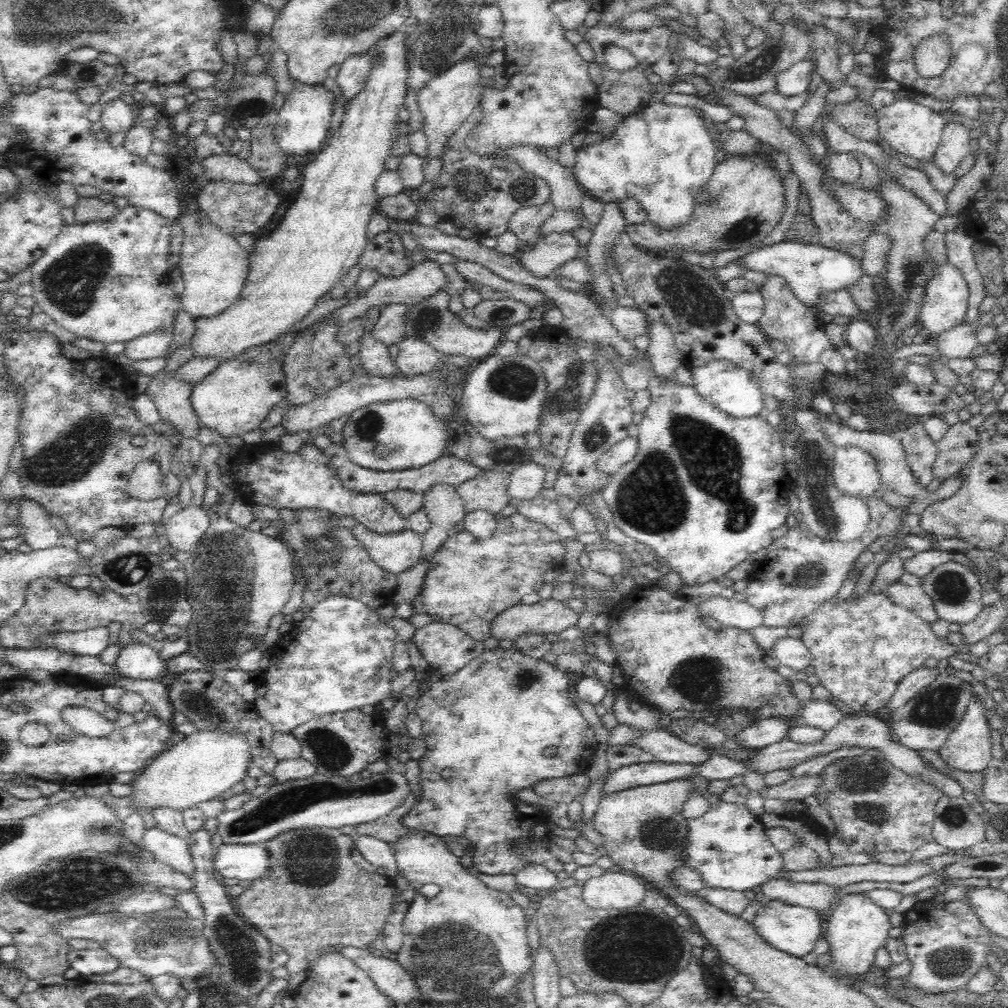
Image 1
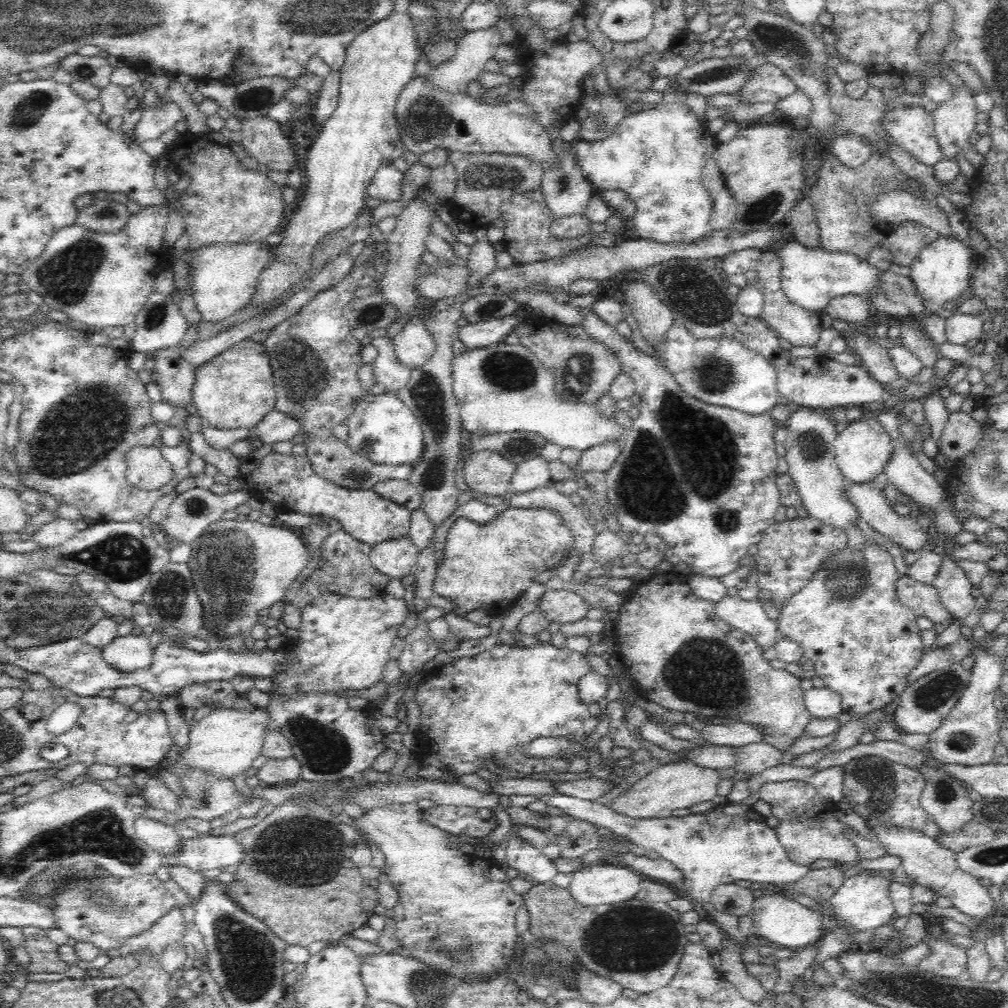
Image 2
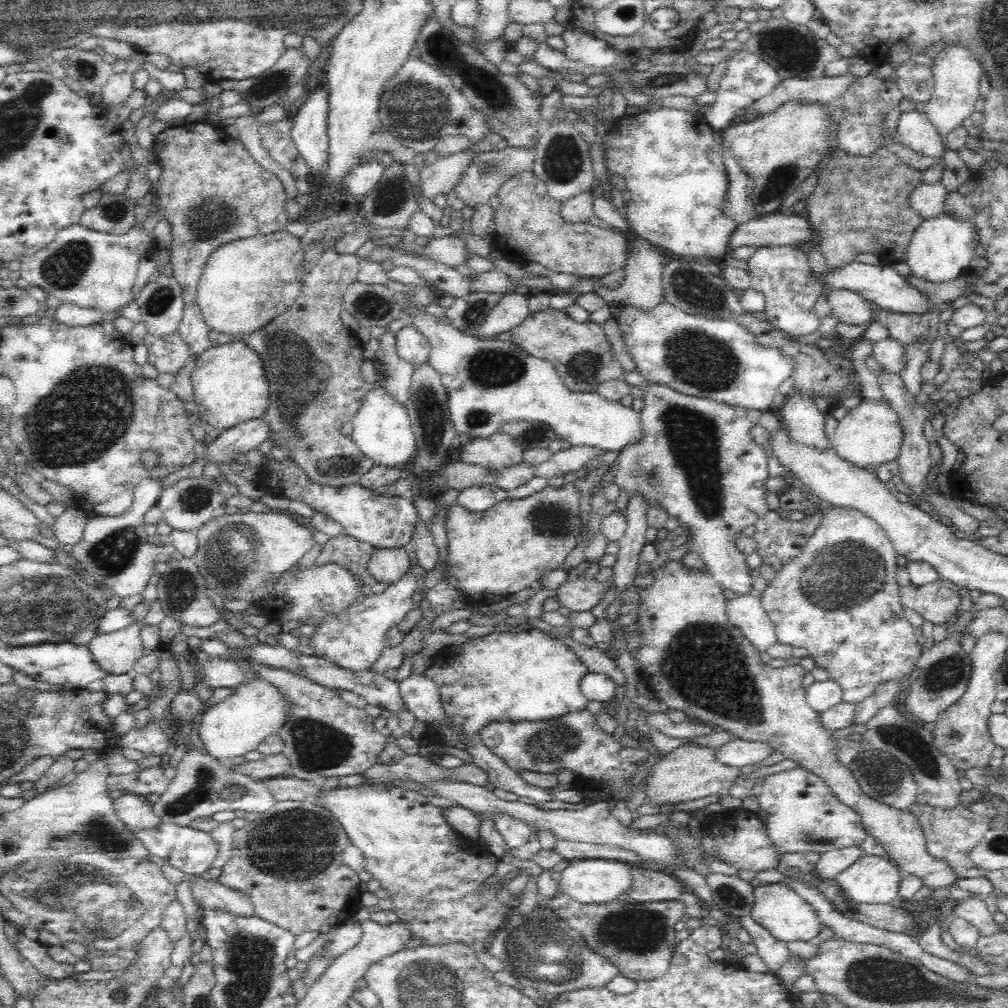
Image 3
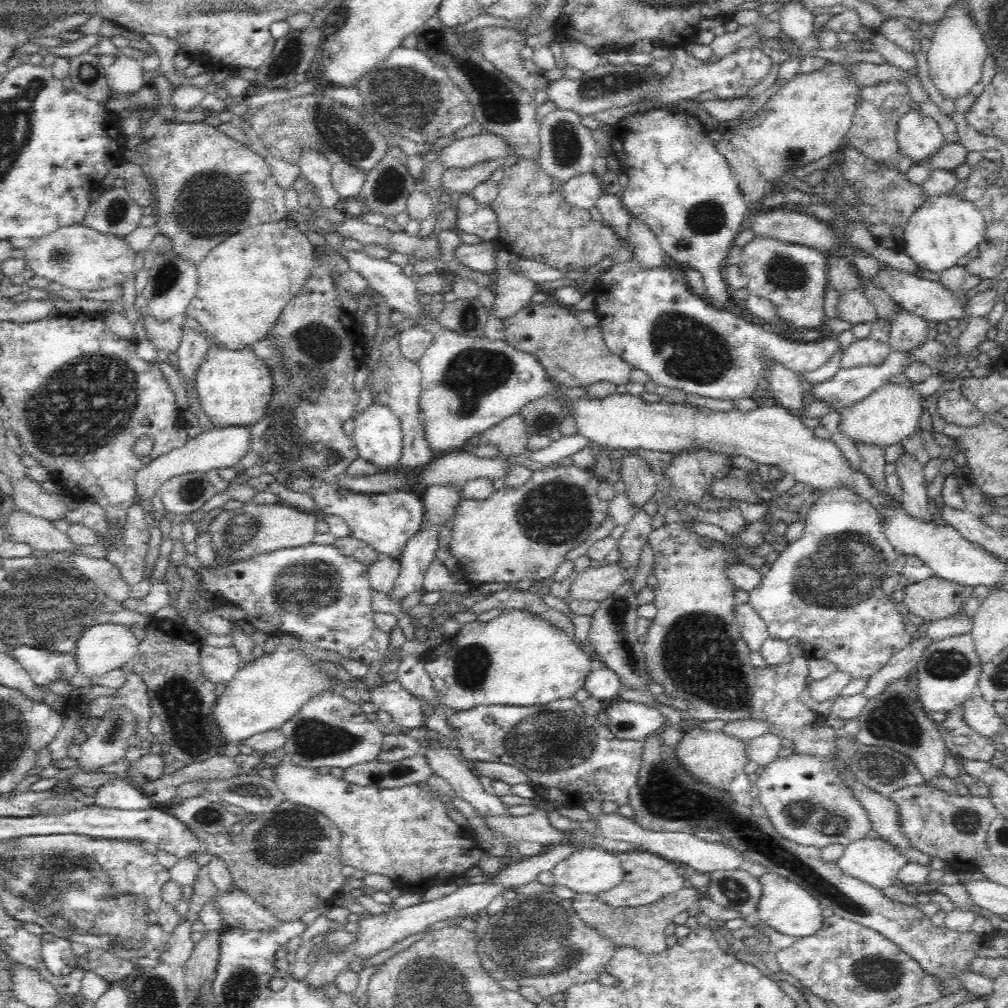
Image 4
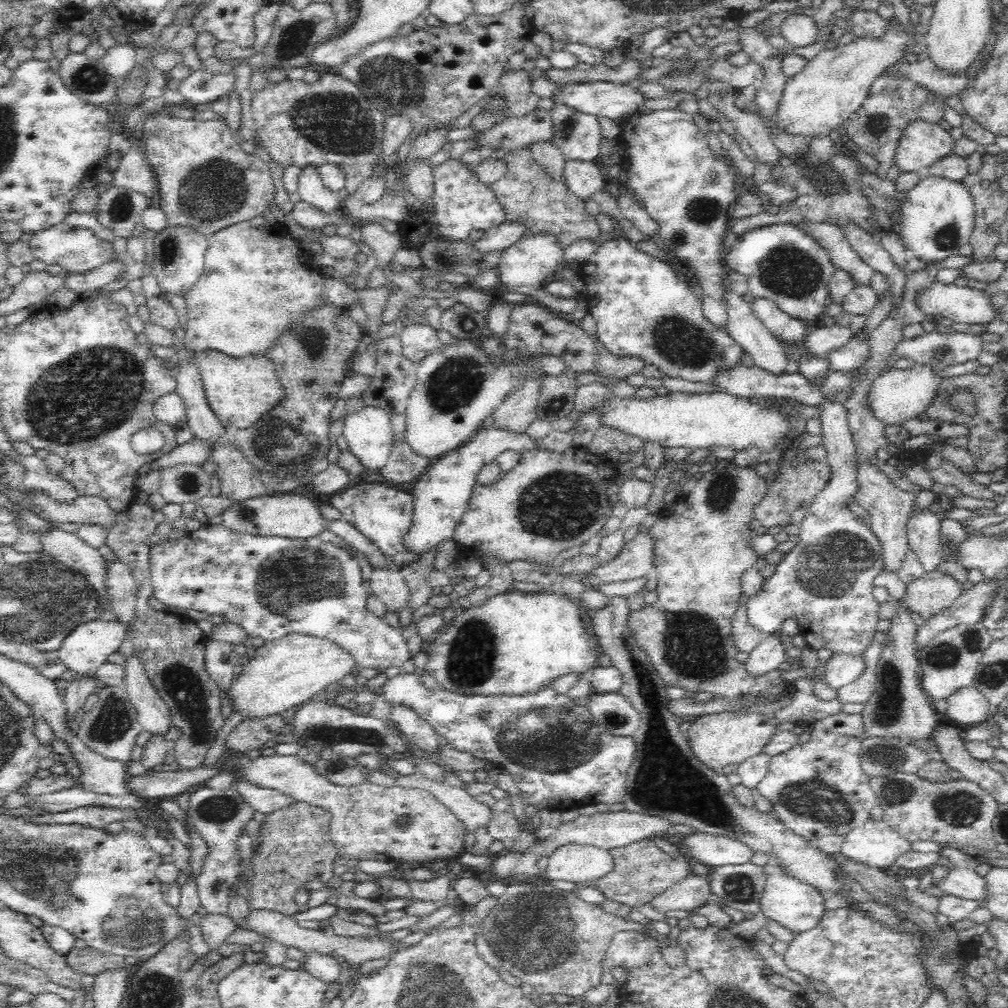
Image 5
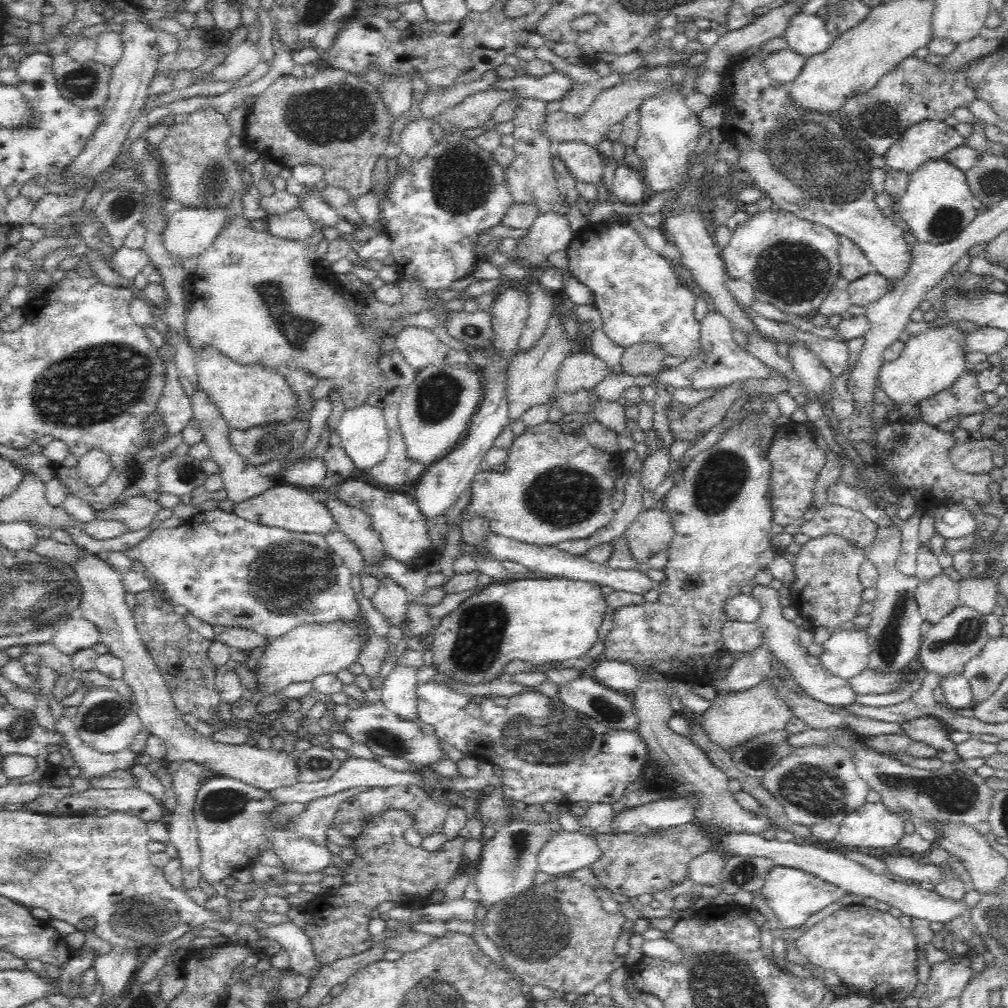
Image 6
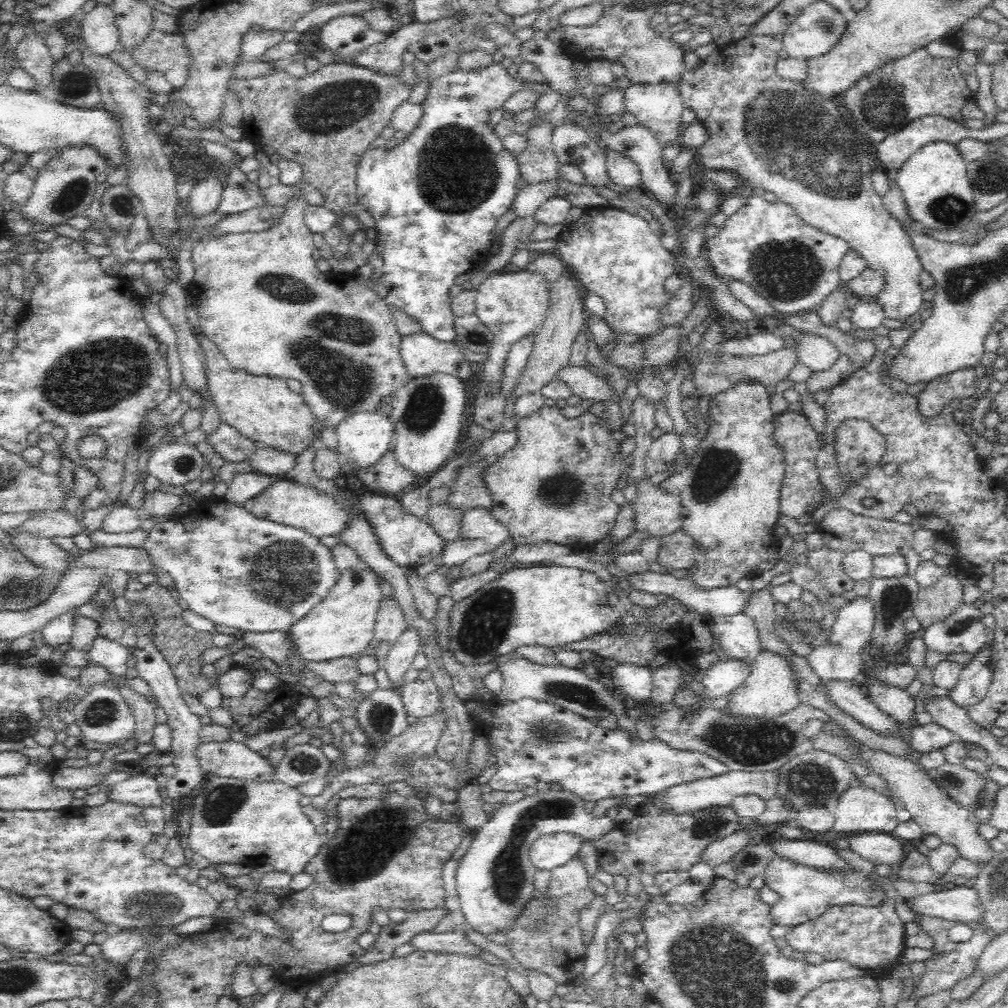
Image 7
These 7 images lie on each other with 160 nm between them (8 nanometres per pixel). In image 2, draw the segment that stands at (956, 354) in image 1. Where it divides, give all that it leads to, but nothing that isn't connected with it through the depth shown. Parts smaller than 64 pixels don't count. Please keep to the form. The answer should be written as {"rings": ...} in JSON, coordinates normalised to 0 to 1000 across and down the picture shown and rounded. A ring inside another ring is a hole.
{"rings":[[[948,311],[938,317],[939,339],[957,343],[961,338],[972,336],[979,322],[970,312]]]}

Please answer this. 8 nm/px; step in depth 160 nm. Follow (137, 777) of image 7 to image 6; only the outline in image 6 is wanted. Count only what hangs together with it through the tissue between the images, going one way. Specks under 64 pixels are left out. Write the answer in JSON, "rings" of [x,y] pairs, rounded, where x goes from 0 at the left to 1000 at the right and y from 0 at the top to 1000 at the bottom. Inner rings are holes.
{"rings":[[[90,782],[84,786],[73,786],[57,799],[58,804],[79,808],[84,803],[107,803],[111,806],[135,807],[146,817],[165,811],[163,801],[149,786],[139,782]]]}

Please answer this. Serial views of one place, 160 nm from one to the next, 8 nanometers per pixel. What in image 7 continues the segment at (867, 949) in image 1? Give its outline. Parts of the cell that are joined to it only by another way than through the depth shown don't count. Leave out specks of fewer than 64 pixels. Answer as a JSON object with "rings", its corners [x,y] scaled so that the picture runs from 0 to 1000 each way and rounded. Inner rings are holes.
{"rings":[[[843,780],[831,792],[826,824],[829,826],[879,825],[891,819],[891,800],[883,790],[863,780]]]}

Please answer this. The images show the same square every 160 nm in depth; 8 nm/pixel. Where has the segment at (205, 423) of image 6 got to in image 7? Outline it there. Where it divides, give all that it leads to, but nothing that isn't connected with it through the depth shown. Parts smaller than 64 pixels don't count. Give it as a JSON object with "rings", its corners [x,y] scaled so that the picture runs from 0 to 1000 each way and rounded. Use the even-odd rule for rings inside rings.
{"rings":[[[253,467],[234,470],[226,480],[222,495],[227,499],[241,502],[270,480],[270,471]]]}

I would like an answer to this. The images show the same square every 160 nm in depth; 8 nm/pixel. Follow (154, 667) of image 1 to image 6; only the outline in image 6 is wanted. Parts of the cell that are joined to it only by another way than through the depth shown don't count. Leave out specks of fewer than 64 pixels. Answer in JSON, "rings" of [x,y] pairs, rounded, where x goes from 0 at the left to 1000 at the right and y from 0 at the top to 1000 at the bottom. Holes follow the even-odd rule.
{"rings":[[[74,609],[56,620],[50,637],[61,648],[71,651],[78,643],[91,642],[99,638],[99,635],[93,619]]]}

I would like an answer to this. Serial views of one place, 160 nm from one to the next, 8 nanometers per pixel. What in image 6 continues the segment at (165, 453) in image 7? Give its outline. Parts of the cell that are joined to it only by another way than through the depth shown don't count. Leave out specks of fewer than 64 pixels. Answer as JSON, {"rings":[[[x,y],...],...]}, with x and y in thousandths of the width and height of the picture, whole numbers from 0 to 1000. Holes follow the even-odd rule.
{"rings":[[[188,449],[183,452],[165,453],[156,464],[155,476],[157,488],[166,488],[175,492],[188,490],[190,486],[200,482],[206,474],[199,465],[198,457]]]}

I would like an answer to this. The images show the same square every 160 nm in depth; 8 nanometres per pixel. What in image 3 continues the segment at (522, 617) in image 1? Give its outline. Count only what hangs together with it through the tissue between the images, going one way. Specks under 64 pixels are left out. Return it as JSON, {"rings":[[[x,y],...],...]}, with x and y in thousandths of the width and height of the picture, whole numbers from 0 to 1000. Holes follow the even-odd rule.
{"rings":[[[589,567],[579,572],[562,576],[552,584],[552,591],[556,601],[566,607],[581,607],[591,601],[601,587],[604,586],[606,577],[593,577],[589,575]]]}

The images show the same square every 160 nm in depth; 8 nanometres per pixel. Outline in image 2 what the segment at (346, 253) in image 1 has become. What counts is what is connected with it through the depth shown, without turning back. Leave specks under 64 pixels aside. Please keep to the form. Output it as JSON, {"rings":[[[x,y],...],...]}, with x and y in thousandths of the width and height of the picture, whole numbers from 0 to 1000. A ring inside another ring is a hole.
{"rings":[[[389,9],[384,15],[381,15],[377,20],[371,21],[369,24],[363,25],[343,46],[342,57],[338,67],[336,68],[336,94],[333,107],[330,109],[327,117],[321,121],[320,126],[316,130],[316,134],[313,137],[303,159],[304,176],[303,185],[301,188],[301,197],[296,198],[293,209],[291,210],[288,218],[282,228],[281,238],[272,243],[273,250],[276,252],[276,258],[271,261],[264,269],[259,273],[259,281],[255,289],[255,294],[252,296],[250,304],[259,304],[263,301],[270,300],[279,296],[280,293],[286,294],[287,289],[292,283],[296,283],[306,274],[307,269],[311,267],[313,246],[315,245],[315,241],[319,240],[320,236],[324,233],[333,230],[333,228],[339,228],[339,226],[345,226],[352,221],[357,210],[361,208],[361,197],[363,196],[362,185],[366,182],[366,179],[371,175],[373,168],[379,164],[387,163],[390,159],[395,159],[399,153],[401,153],[402,145],[396,136],[394,123],[392,120],[392,103],[397,88],[407,79],[407,76],[412,72],[412,65],[417,60],[417,52],[414,45],[414,34],[411,30],[410,16],[407,15],[407,11],[399,12],[399,10]]]}

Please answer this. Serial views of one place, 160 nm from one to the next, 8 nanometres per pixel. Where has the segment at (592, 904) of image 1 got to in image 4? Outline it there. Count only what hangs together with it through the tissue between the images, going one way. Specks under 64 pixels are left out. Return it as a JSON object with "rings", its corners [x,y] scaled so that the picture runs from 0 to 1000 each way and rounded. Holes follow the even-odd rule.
{"rings":[[[582,840],[554,854],[548,863],[550,879],[560,879],[572,887],[601,885],[617,875],[618,864],[610,846]]]}

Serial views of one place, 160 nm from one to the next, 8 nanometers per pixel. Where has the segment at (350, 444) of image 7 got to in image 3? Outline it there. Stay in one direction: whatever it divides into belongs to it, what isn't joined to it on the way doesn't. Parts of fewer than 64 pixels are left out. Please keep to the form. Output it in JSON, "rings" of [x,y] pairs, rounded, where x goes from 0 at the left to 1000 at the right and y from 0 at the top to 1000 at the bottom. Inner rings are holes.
{"rings":[[[369,384],[362,400],[349,417],[349,436],[359,450],[371,461],[381,463],[397,462],[410,454],[414,446],[408,417],[403,405],[391,398],[379,385]]]}

